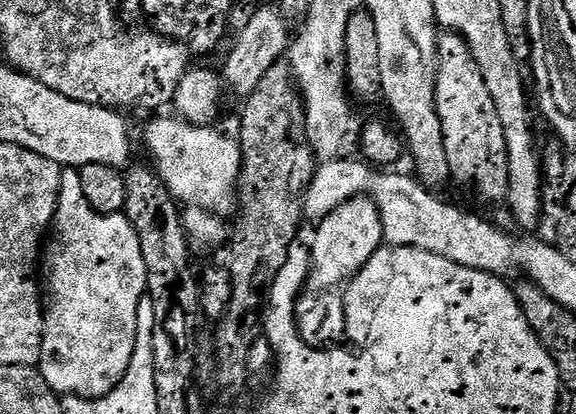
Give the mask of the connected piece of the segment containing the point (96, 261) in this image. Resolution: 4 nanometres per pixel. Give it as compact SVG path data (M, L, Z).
M65 168L61 172L61 191L59 192L59 204L57 205L57 215L53 218L51 227L51 237L43 250L43 286L47 291L47 297L43 302L45 312L45 331L43 332L43 344L41 345L41 360L39 369L43 380L59 396L72 396L75 398L106 398L109 393L123 380L127 368L133 359L135 352L135 340L137 339L137 324L139 315L137 309L147 298L148 274L147 265L144 263L143 248L140 247L140 237L137 230L125 217L120 214L100 214L83 196L83 180L81 171L77 168Z

